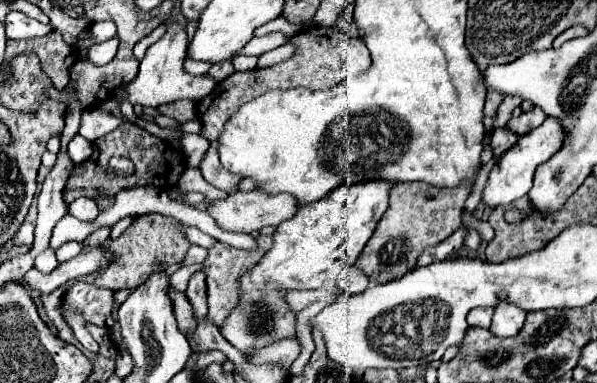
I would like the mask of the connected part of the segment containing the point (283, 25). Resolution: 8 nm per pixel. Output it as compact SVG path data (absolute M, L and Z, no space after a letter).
M279 16L275 20L272 20L257 28L254 32L254 36L261 37L272 32L281 32L287 36L293 36L300 30L300 25L290 23L282 16Z

